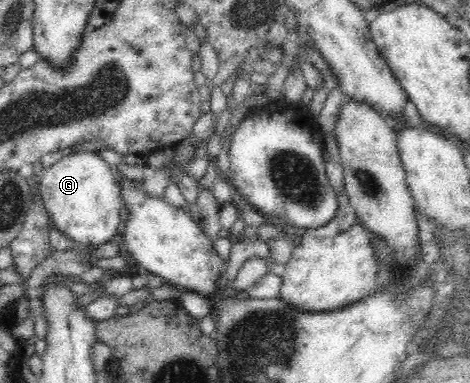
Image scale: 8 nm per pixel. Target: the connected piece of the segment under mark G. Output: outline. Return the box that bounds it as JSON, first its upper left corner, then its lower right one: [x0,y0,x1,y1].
[41,151,122,250]

